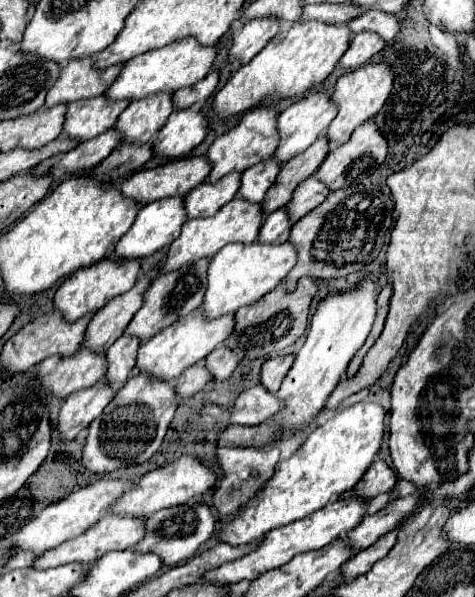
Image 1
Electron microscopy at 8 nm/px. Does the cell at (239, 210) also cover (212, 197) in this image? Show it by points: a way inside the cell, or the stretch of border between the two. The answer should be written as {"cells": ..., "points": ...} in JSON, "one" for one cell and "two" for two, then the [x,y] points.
{"cells":"two","points":[[186,221],[212,217],[221,207],[227,205],[237,195]]}

